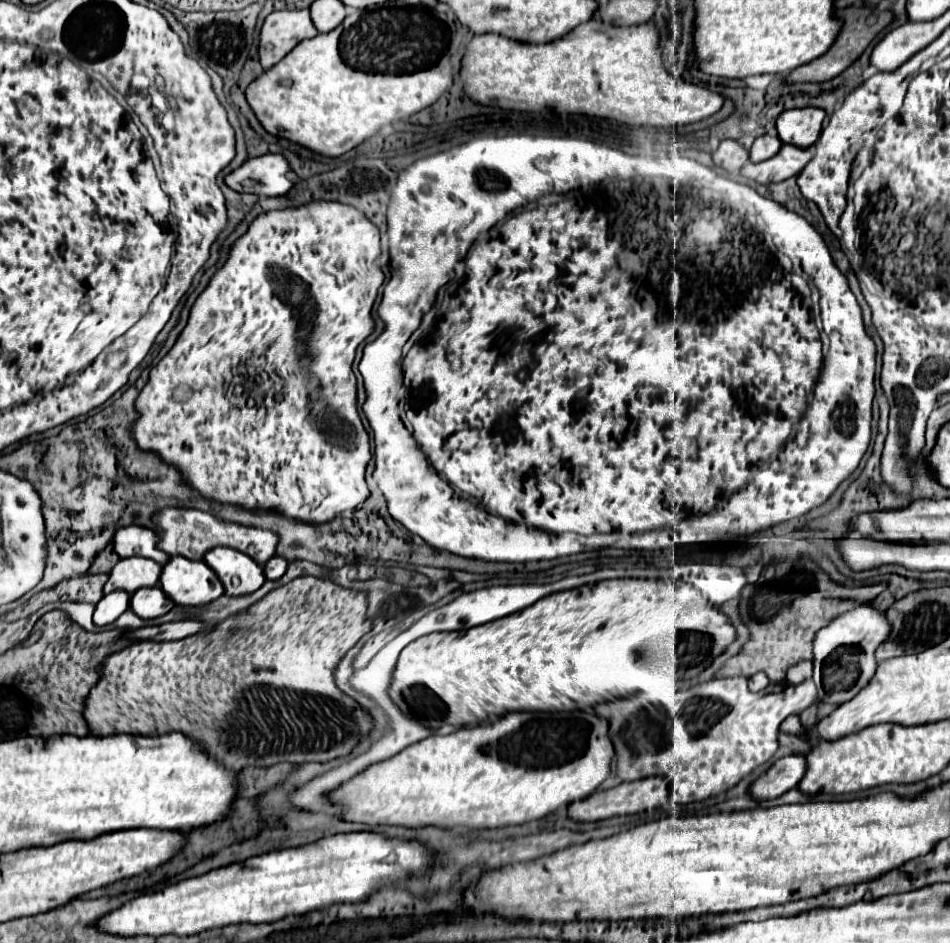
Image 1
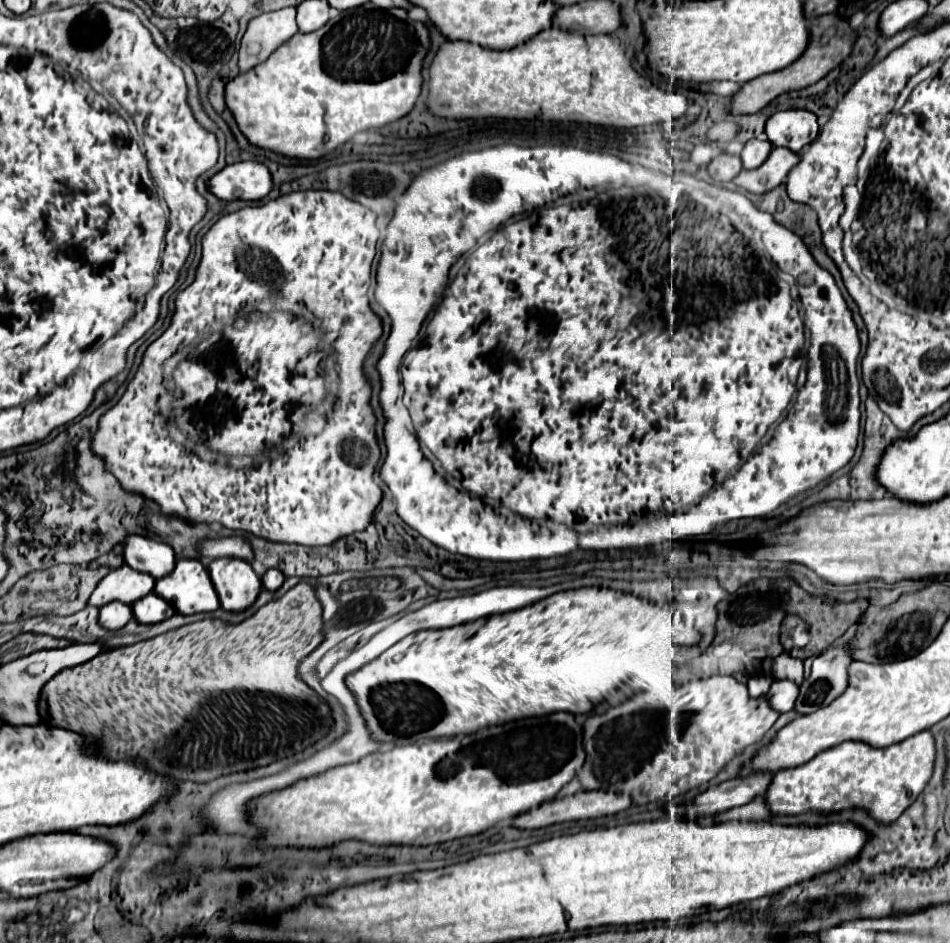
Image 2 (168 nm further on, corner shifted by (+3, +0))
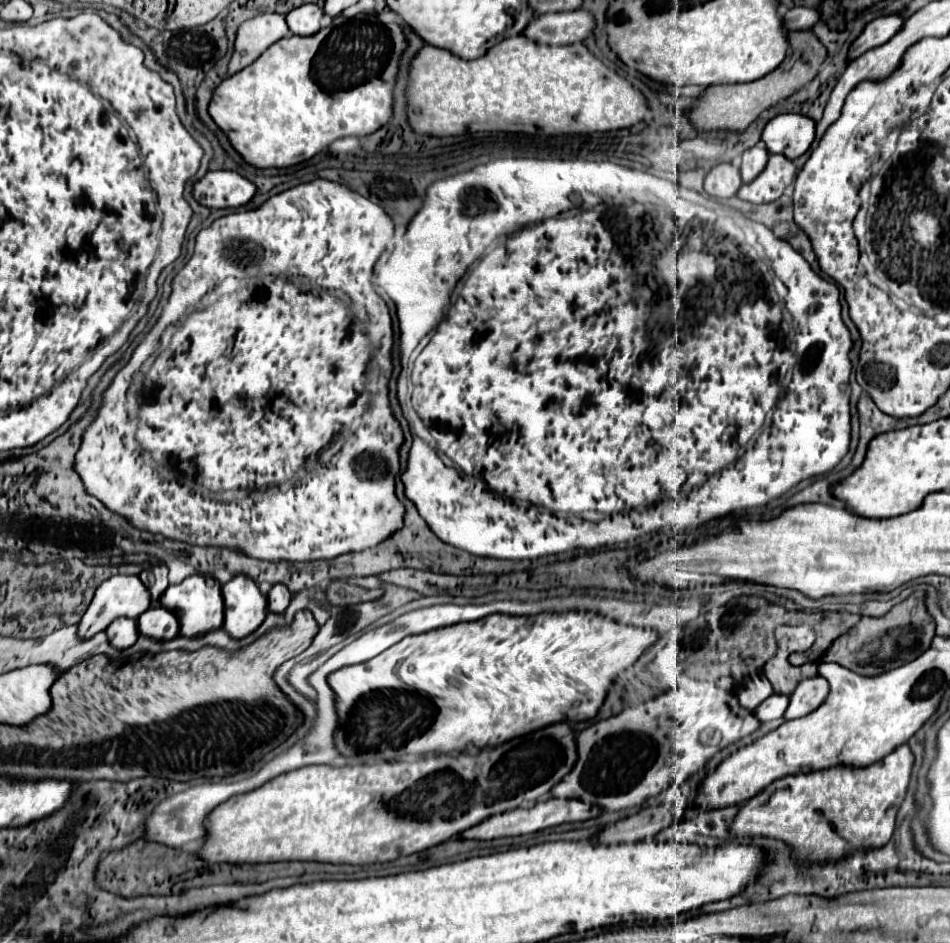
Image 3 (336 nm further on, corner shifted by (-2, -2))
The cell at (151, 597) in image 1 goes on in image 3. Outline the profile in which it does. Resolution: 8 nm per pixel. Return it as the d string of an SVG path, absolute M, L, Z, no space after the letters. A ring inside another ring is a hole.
M152 606L142 614L142 618L138 618L138 630L142 636L168 642L178 636L178 620L170 610L164 610L162 606Z

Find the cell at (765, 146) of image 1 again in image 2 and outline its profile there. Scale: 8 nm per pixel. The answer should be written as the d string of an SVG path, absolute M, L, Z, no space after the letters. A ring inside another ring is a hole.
M757 138L749 140L749 142L745 144L743 152L741 152L743 166L745 166L747 170L759 168L759 166L767 160L767 156L771 154L771 148L773 148L773 146L771 146L769 140L757 140Z

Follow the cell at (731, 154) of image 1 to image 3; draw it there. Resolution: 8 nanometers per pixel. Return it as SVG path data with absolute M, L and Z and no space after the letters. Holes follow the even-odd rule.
M718 164L718 166L714 166L706 174L706 180L704 180L706 194L710 194L714 198L720 198L720 200L736 196L740 186L742 186L740 170L736 166L732 166L732 164Z

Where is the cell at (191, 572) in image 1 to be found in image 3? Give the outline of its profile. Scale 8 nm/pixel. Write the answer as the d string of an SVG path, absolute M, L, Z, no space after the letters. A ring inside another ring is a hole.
M192 574L188 578L184 578L180 584L168 586L168 590L162 594L160 598L160 606L166 610L172 610L172 614L178 618L180 622L180 634L194 638L194 636L202 636L206 632L218 630L224 624L224 600L222 600L222 586L216 578L212 576L200 576L200 574Z

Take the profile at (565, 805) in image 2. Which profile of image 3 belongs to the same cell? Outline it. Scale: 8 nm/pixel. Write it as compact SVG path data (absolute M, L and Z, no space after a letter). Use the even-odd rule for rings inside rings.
M550 798L546 802L538 802L532 808L516 808L508 810L504 814L494 814L494 818L486 818L486 822L480 822L478 826L472 826L470 830L464 830L460 838L468 840L492 840L492 838L504 838L504 836L522 836L522 834L532 834L550 826L558 826L564 822L582 822L588 818L594 818L600 814L600 808L582 804L580 800L560 800L560 798Z

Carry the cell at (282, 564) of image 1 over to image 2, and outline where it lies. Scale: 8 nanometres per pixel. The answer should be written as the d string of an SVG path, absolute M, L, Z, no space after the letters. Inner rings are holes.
M271 568L271 570L267 570L265 574L263 574L263 586L267 588L267 590L277 590L281 584L283 584L283 580L285 580L285 576L283 576L283 572L279 572L277 568Z

